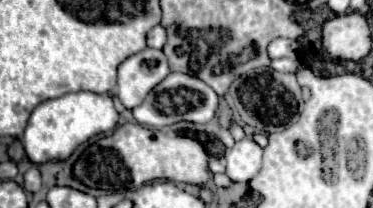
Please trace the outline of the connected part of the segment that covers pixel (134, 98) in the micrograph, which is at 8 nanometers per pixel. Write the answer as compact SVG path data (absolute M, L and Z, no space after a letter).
M145 48L119 64L117 92L125 108L139 106L145 100L145 94L157 86L169 74L167 58L161 50Z

